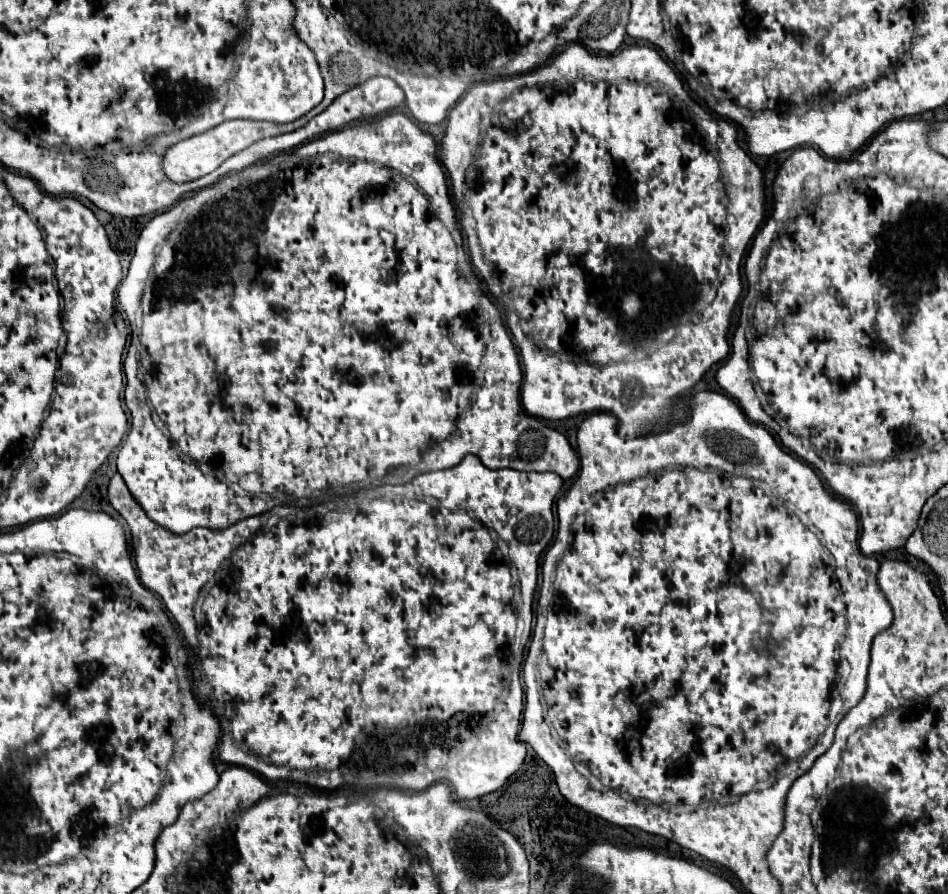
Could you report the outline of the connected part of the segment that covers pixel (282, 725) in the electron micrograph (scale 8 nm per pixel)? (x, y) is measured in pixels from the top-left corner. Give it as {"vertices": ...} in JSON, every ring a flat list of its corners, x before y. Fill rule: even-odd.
{"vertices":[[466,456,458,466,450,470,436,470,436,472,420,474,412,482,404,485,385,484,380,488,362,490,356,496,344,496,334,502,326,502,326,504,312,506,312,508,296,510,294,506,276,506,274,510,262,516,240,520,226,530,194,528,188,534,172,536,172,532,158,526,144,514,144,510,130,496,120,474,114,474,108,482,108,500,124,516,124,520,128,522,132,530,132,548,134,548,140,582,148,590,160,594,166,610,179,624,178,627,190,648,199,648,200,642,200,650,196,652,196,658,192,664,194,692,202,704,210,706,210,710,220,722,221,736,218,756,222,762,250,768,262,774,266,780,292,780,292,778,286,778,288,774,286,766,278,766,278,764,288,764,290,768,302,768,304,772,322,774,322,778,304,776,304,778,298,778,296,782,304,782,304,784,328,788,328,790,338,788,338,786,360,786,360,788,384,786,384,788,402,788,402,790,424,790,435,782,444,781,454,788,454,794,458,796,458,800,472,800,472,798,480,798,484,794,498,790,522,766,524,756,526,756,526,746,516,738,518,730,522,727,522,710,524,710,524,690,518,672,523,662,522,654,526,642,532,634,535,601,533,598,536,592,536,580,538,580,538,560,540,560,540,554,548,548,548,544,554,538,556,523,552,502,556,494,560,492,562,492,562,478,556,474,490,470,490,468,484,468,484,464,476,456],[478,520,486,528,496,530,496,534,504,543,502,549,505,553,502,555,509,568,500,562,496,544,492,542,488,530],[474,558,478,560,470,564,470,560],[510,570,512,574,517,574,515,575,516,587,520,593,515,595,515,605,514,584,512,584],[210,580,214,582,214,586,210,588,210,592,206,594,202,602,204,620,198,622,197,626,194,620,194,604,196,604,200,590],[218,580,222,582,222,586,216,586],[248,752,254,752,262,758,248,758]]}

